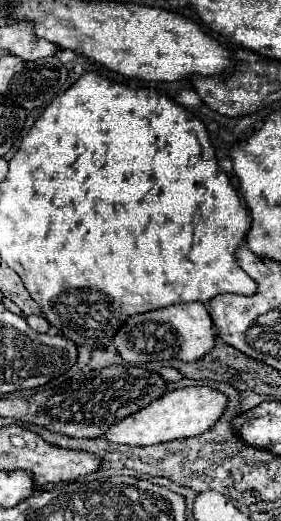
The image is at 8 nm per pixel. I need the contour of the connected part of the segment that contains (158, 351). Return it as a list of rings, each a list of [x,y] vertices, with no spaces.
[[[189,302],[171,308],[167,306],[161,310],[131,316],[131,320],[127,320],[123,328],[119,328],[113,344],[117,346],[121,358],[135,366],[139,366],[141,362],[167,362],[169,358],[195,362],[211,352],[215,346],[213,320],[203,302]]]

